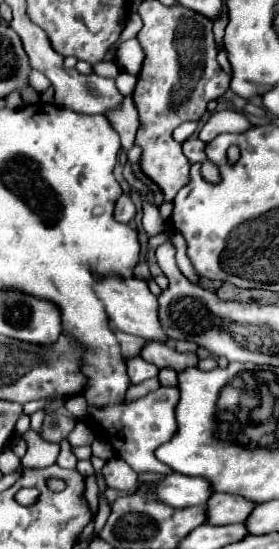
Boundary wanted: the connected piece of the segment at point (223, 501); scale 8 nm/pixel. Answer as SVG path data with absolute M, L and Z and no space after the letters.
M212 494L206 502L206 524L224 526L224 524L244 522L252 508L254 502L248 502L242 496Z

